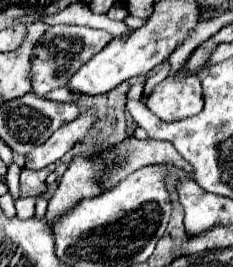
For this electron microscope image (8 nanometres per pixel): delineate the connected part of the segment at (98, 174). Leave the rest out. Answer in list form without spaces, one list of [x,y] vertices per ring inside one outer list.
[[[125,138],[123,142],[119,142],[119,144],[111,146],[111,148],[103,148],[103,150],[99,150],[93,156],[77,154],[69,162],[69,168],[63,174],[63,178],[59,180],[59,186],[57,186],[55,194],[51,196],[51,200],[49,200],[45,218],[47,218],[49,226],[53,226],[55,220],[57,220],[57,216],[63,216],[63,212],[69,212],[75,204],[79,204],[79,200],[91,198],[91,196],[99,196],[103,192],[109,192],[115,184],[119,184],[121,180],[125,180],[137,168],[149,166],[149,164],[161,164],[161,162],[179,164],[179,160],[181,160],[181,168],[183,170],[193,172],[193,168],[179,156],[179,152],[173,148],[173,144],[167,144],[167,142],[161,142],[161,140],[153,140],[153,138],[145,138],[145,140]]]

